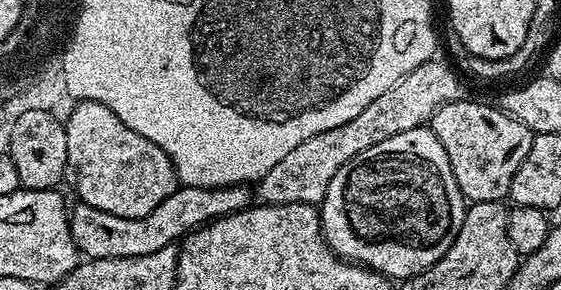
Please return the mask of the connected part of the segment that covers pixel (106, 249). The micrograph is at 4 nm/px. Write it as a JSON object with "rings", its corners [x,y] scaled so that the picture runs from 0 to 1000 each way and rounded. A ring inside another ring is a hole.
{"rings":[[[323,638],[310,666],[298,672],[298,686],[291,686],[276,728],[262,728],[262,741],[248,755],[226,755],[219,741],[176,728],[176,714],[132,703],[123,741],[123,779],[130,834],[153,890],[234,893],[241,879],[269,879],[291,852],[321,834],[346,790],[371,776],[374,762],[444,717],[453,679],[453,655],[444,638],[406,638],[389,652]]]}

